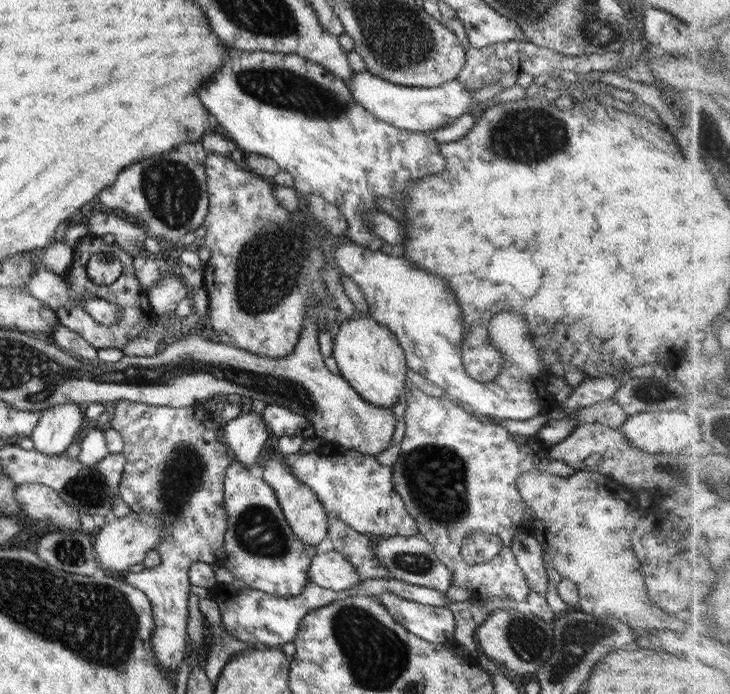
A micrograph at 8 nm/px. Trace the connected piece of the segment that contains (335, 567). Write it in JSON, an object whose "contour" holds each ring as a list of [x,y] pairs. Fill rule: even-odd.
{"contour":[[[334,550],[314,555],[309,571],[309,580],[325,589],[336,592],[348,590],[359,584],[361,577],[352,562]]]}

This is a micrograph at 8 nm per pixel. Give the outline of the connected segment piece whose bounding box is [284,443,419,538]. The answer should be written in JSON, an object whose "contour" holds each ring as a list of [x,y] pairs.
{"contour":[[[325,443],[306,454],[285,455],[294,477],[312,489],[328,516],[334,516],[359,534],[370,536],[419,536],[416,519],[406,511],[404,499],[394,490],[392,469],[358,450]]]}

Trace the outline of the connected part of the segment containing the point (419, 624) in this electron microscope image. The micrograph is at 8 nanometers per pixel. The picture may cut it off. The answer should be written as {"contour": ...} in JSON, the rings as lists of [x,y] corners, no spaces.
{"contour":[[[390,591],[378,599],[398,624],[416,636],[439,645],[454,642],[454,615],[449,607],[412,602]]]}

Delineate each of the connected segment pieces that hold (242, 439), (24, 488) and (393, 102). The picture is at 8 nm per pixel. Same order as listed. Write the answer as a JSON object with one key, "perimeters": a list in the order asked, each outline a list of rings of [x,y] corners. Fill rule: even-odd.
{"perimeters":[[[[245,408],[235,419],[226,422],[224,428],[224,440],[231,454],[248,468],[258,462],[268,438],[270,432],[261,416]]],[[[40,483],[21,484],[14,495],[26,513],[27,521],[44,520],[59,531],[84,532],[80,521],[82,514],[66,504],[58,492],[49,486]]],[[[364,71],[355,72],[347,81],[352,97],[360,102],[366,111],[372,113],[378,120],[390,123],[392,126],[412,132],[431,133],[453,123],[462,114],[468,114],[477,105],[474,101],[474,89],[466,87],[458,79],[445,82],[437,87],[422,88],[416,86],[399,86],[383,78]]]]}

